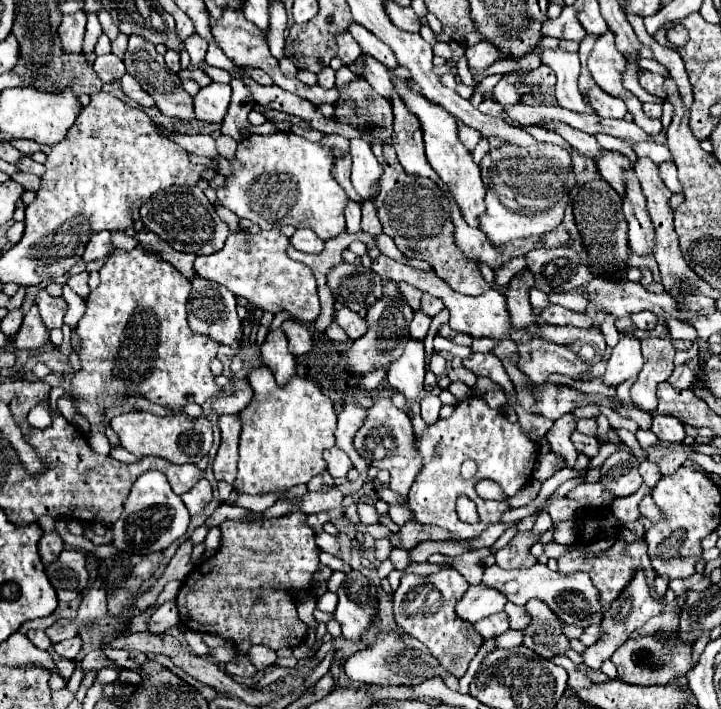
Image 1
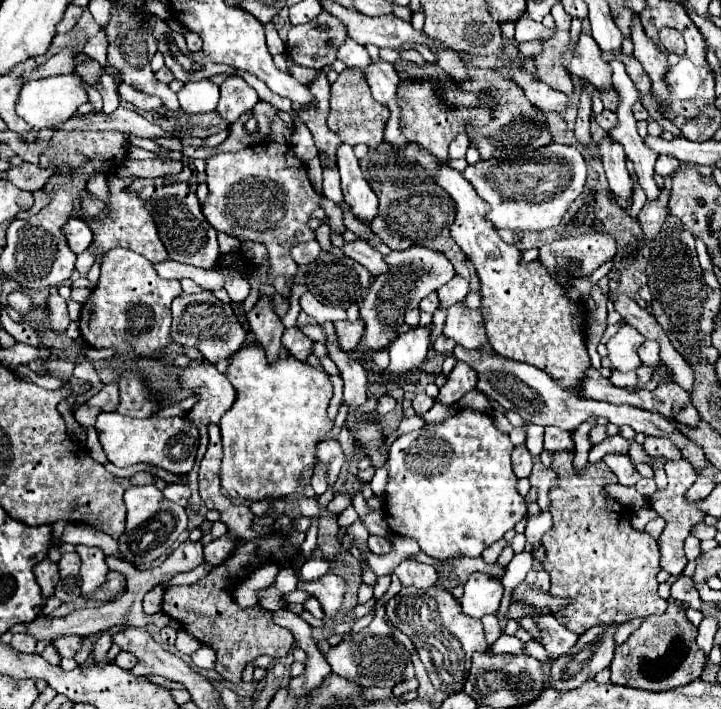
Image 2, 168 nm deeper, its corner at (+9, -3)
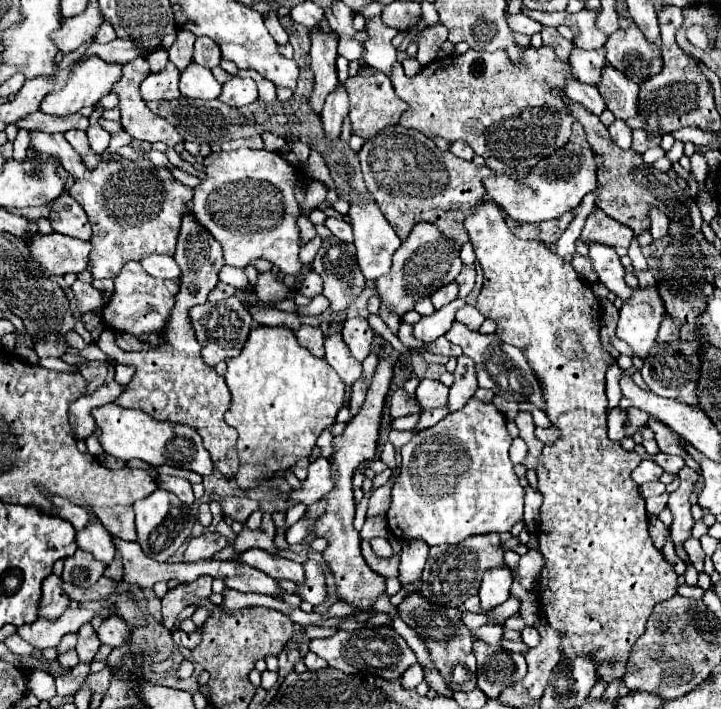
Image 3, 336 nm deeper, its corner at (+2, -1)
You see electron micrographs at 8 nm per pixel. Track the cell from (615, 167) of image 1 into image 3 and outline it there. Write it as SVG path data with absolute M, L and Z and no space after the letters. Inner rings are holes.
M574 48L572 54L570 54L572 74L580 82L598 86L598 78L600 78L602 66L606 66L604 48L600 48L600 50L580 50L580 48Z

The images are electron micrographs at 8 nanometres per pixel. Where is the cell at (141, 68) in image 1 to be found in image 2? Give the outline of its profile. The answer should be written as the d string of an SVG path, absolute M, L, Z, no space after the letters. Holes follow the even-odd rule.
M117 4L111 8L111 20L109 24L103 28L107 38L109 38L109 64L119 68L123 72L123 82L131 84L133 88L145 92L145 94L153 94L153 96L159 96L163 100L163 106L171 108L171 110L177 110L179 108L179 102L177 102L177 94L169 90L167 84L161 84L155 80L153 76L153 70L151 70L151 58L153 54L157 52L157 40L155 36L151 34L151 18L139 10L127 10L127 6L123 4Z

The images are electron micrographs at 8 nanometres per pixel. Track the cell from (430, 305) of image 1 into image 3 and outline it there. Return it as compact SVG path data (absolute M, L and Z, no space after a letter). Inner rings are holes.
M450 282L450 284L446 284L446 286L442 286L440 290L436 290L434 294L432 294L432 304L434 304L434 308L438 310L438 308L442 308L444 304L448 304L448 302L452 302L454 298L456 298L456 294L458 294L458 284L456 282Z

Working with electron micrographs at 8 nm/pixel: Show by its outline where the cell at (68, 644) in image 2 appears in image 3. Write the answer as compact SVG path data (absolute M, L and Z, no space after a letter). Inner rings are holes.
M90 624L82 626L82 630L78 630L78 644L76 644L76 652L78 652L80 662L92 662L100 644L102 642L98 640L94 628Z

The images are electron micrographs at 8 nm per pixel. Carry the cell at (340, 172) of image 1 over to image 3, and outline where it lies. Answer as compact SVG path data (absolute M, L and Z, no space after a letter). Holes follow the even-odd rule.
M318 26L312 28L312 46L310 46L310 74L314 80L312 94L308 98L308 104L312 112L320 116L324 100L330 92L336 90L338 74L336 74L336 46L338 46L338 36L324 34Z

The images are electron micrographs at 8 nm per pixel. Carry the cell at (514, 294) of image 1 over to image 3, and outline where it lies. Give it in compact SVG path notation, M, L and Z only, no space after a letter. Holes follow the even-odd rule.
M494 202L474 206L464 220L464 228L468 230L474 254L484 270L484 286L476 308L498 324L496 336L502 342L524 352L542 386L546 416L562 432L558 442L544 446L542 464L536 468L538 490L544 496L538 538L540 552L546 558L536 586L540 614L562 634L564 658L590 654L598 662L600 680L608 684L612 678L624 676L630 648L644 634L646 620L654 606L676 594L676 572L652 544L644 498L630 478L630 472L642 458L636 452L622 450L620 442L612 442L606 436L608 400L604 394L604 374L612 358L602 350L600 342L602 306L590 286L578 278L572 264L564 264L562 258L552 254L542 242L516 238Z

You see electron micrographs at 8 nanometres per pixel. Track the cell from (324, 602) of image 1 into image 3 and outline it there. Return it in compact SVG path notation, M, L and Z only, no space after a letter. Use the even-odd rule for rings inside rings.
M308 560L304 566L306 566L304 568L306 570L306 582L298 586L296 594L302 600L310 602L312 606L320 606L326 600L326 584L324 584L324 576L320 576L322 570L318 568L320 564L314 560Z

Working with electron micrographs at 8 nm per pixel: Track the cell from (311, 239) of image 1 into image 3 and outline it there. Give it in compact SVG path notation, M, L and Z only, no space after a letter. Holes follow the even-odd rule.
M320 236L312 238L310 242L306 242L306 244L302 246L302 250L300 250L300 260L302 260L304 264L310 264L310 262L314 260L316 252L320 250L320 246L322 246L322 238L320 238Z

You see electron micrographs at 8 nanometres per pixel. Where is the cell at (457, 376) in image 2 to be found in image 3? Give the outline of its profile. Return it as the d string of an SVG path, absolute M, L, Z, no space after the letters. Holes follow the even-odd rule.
M446 406L446 408L438 408L438 410L422 410L422 416L420 416L418 424L416 424L416 430L430 428L430 426L438 424L438 422L440 422L444 416L448 416L448 414L450 414L448 406Z

